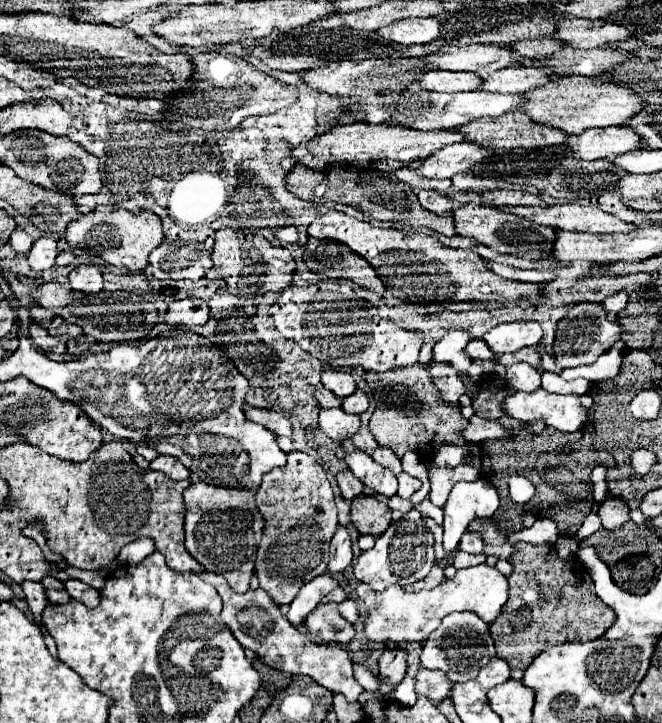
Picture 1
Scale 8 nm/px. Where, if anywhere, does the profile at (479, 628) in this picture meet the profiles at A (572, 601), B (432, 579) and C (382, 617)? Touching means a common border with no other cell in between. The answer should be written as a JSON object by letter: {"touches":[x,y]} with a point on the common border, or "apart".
{"A":{"touches":[492,639]},"B":"apart","C":{"touches":[456,612]}}

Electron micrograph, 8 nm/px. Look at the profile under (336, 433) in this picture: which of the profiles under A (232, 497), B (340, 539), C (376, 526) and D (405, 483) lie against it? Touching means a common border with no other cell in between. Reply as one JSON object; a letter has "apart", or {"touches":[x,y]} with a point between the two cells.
{"A":"apart","B":"apart","C":"apart","D":"apart"}

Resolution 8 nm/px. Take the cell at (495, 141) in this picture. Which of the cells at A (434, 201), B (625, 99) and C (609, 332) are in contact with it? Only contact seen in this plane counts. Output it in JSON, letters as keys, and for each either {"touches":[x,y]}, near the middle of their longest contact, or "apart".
{"A":"apart","B":{"touches":[545,124]},"C":"apart"}

